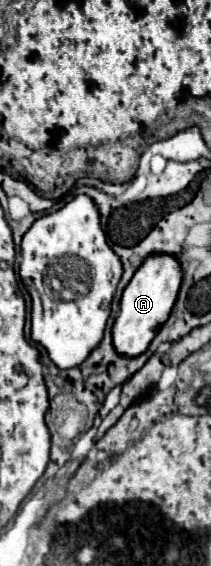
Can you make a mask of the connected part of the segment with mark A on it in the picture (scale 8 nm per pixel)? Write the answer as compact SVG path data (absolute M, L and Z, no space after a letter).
M148 256L148 260L138 268L134 278L126 286L120 300L120 314L116 316L112 326L112 346L116 354L136 358L146 352L156 332L170 316L172 304L176 302L180 290L180 280L182 272L176 256Z

